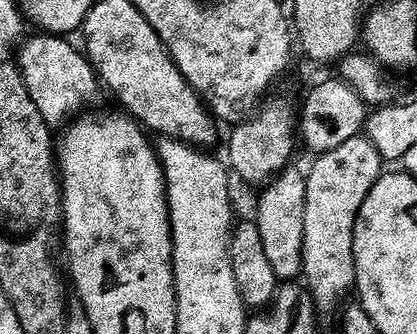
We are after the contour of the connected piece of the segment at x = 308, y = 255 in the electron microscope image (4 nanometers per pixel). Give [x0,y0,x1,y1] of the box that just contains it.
[300,134,382,313]

